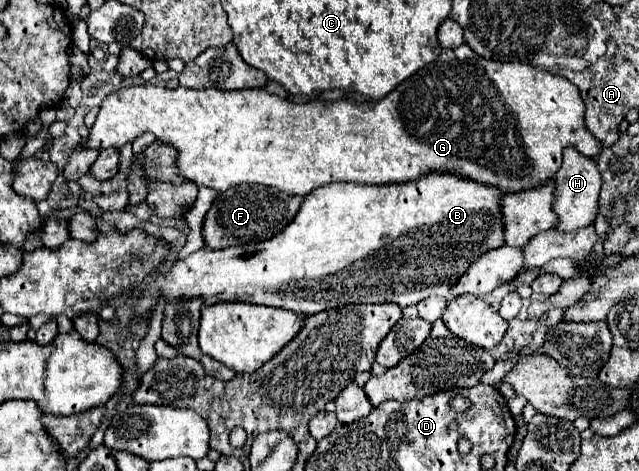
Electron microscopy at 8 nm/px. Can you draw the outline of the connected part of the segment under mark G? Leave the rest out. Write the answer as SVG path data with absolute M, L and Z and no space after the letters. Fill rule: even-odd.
M463 44L455 50L443 50L431 64L415 72L383 100L369 104L355 100L297 104L261 88L191 90L177 86L169 90L155 84L119 88L101 102L99 116L81 148L99 150L111 146L121 150L127 142L151 132L157 142L177 150L175 164L179 176L217 192L239 184L263 184L287 194L307 196L329 182L387 184L407 182L429 172L453 172L499 186L505 192L517 192L535 188L551 178L561 166L565 146L573 144L581 154L591 158L601 152L601 142L583 124L584 115L579 90L567 78L521 62L487 60Z

